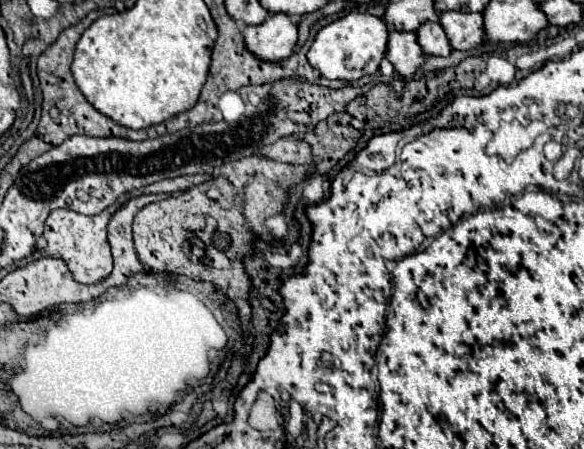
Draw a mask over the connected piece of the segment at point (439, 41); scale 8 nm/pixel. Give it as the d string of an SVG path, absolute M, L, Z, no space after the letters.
M432 21L418 27L418 43L420 43L422 51L428 55L448 57L452 51L450 41L446 39L446 31L442 31L442 25L432 23Z

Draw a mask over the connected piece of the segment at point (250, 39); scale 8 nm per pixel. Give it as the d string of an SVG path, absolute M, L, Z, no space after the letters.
M268 15L262 25L246 25L242 35L248 51L256 57L280 63L294 51L298 41L298 25L290 15Z

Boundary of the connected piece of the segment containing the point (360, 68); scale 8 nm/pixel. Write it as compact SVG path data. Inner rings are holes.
M350 11L348 15L328 23L318 31L316 41L308 51L308 61L328 79L354 81L366 73L364 67L370 61L376 65L380 63L380 59L386 55L386 47L388 47L388 29L384 19L360 11Z

